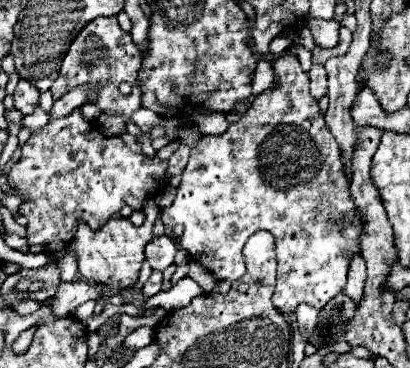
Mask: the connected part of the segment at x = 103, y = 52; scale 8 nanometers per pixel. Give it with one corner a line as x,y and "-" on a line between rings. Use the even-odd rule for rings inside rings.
99,16
91,20
71,42
71,48
63,56
59,76
51,86
51,94
57,100
79,86
99,86
97,96
91,104
109,116
121,116
125,122
131,122
131,116
141,108
141,88
137,84
141,62
143,54
133,44
131,34
119,28
117,18

